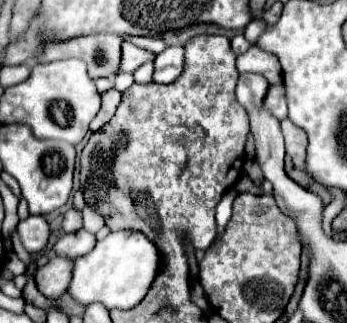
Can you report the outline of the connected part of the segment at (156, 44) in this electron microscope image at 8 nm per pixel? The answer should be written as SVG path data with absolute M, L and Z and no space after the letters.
M123 36L123 40L135 42L135 46L141 46L153 54L161 54L167 48L167 44L161 38L127 38L127 36Z

